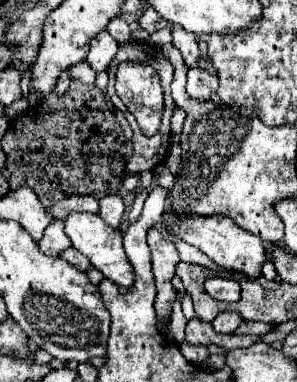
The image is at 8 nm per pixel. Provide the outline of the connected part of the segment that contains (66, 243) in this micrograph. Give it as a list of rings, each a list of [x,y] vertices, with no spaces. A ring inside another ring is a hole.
[[[52,221],[46,227],[42,239],[38,241],[38,247],[40,247],[42,253],[52,255],[52,257],[58,257],[60,251],[68,249],[70,247],[70,239],[64,233],[64,223],[62,221]]]

